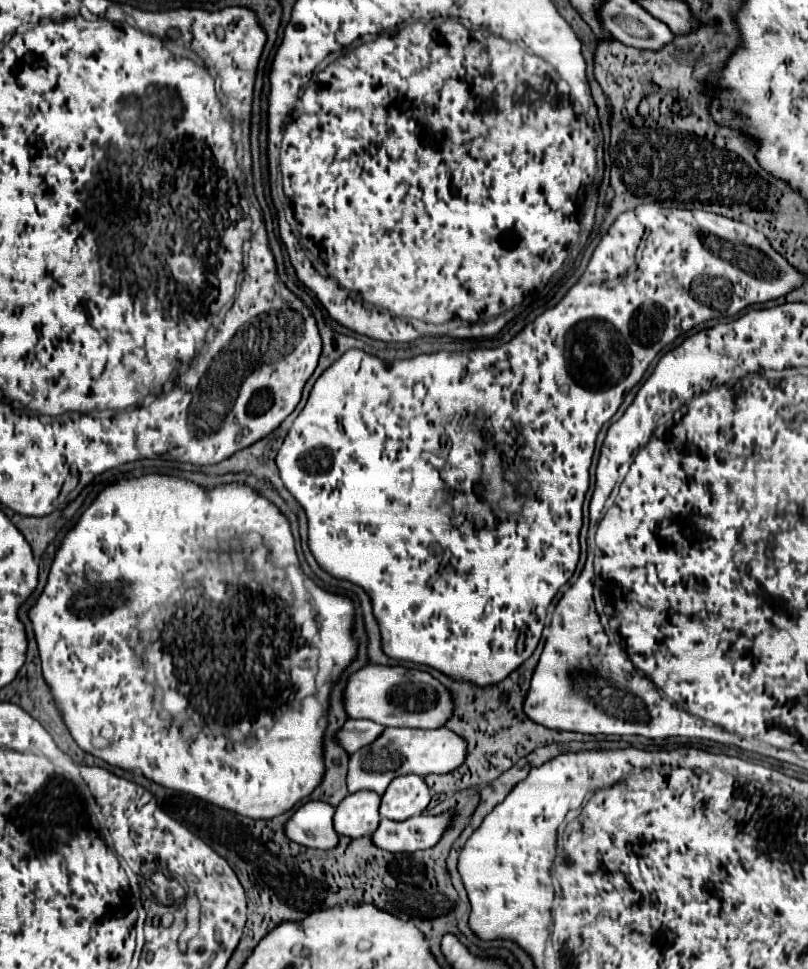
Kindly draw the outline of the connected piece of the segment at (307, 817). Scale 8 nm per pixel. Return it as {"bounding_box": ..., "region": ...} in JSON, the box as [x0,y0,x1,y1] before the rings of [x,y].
{"bounding_box":[286,802,338,850],"region":[[[306,802],[286,822],[286,836],[302,846],[330,850],[338,846],[338,834],[332,826],[334,808],[326,802]]]}

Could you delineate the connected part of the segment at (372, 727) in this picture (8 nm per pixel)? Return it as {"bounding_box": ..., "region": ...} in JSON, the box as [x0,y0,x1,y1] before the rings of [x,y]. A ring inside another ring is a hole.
{"bounding_box":[338,720,382,754],"region":[[[348,720],[342,728],[342,732],[338,734],[340,744],[352,754],[354,750],[360,750],[362,746],[374,742],[380,734],[382,734],[382,726],[370,720]]]}

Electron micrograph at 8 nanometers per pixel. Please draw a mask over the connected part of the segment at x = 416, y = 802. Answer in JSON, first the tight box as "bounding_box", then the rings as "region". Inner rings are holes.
{"bounding_box":[380,776,430,820],"region":[[[398,776],[382,796],[380,816],[388,820],[406,820],[426,810],[430,790],[422,776]]]}

